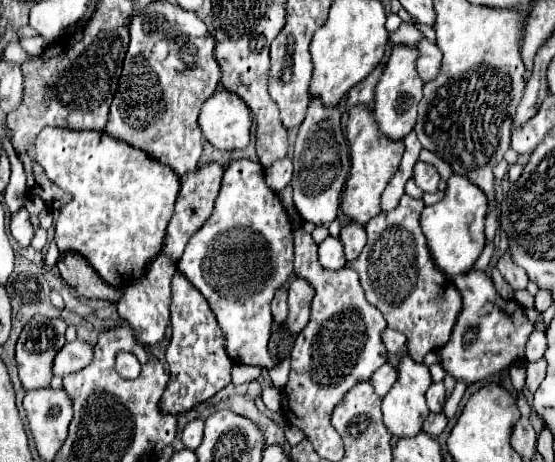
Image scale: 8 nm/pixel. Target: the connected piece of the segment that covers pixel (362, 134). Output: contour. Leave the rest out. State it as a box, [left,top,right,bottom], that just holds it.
[342,106,404,224]

